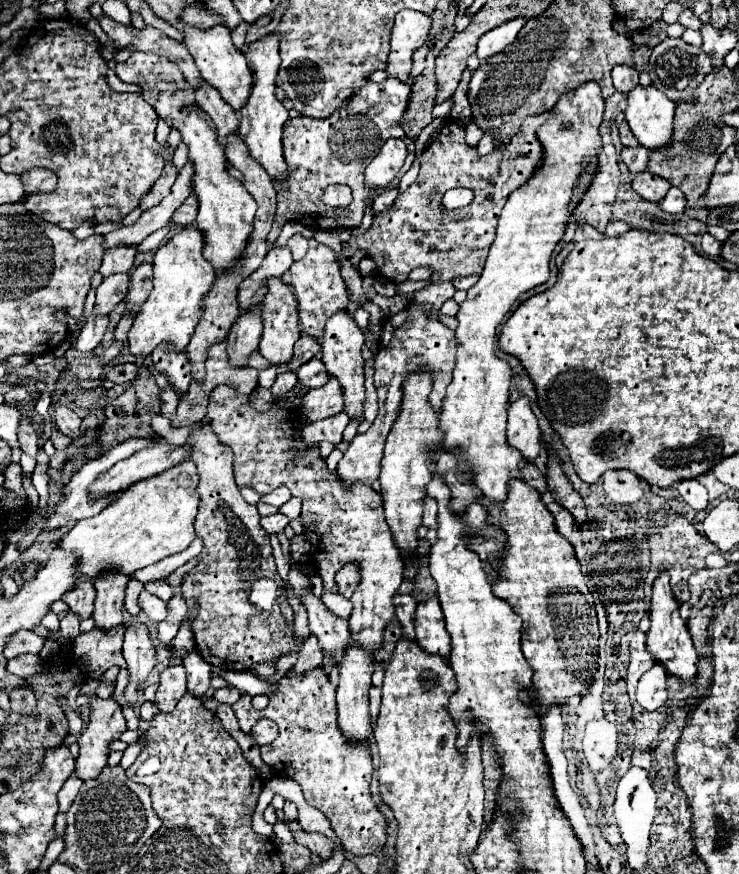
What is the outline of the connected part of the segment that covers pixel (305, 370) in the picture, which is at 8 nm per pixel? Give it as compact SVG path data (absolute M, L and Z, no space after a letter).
M320 358L308 360L304 366L296 370L296 374L298 374L298 382L306 388L320 388L330 378L328 372L324 372L324 362Z

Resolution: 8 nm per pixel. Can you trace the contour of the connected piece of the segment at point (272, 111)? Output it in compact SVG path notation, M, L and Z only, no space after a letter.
M270 32L254 42L246 42L242 48L242 52L248 60L250 72L252 72L252 92L248 96L248 102L240 110L242 112L240 136L248 144L252 158L256 158L272 178L284 180L286 162L282 156L282 126L290 116L288 116L288 110L282 106L282 102L274 94L276 76L278 76L278 68L280 68L278 48L280 48L280 34L278 32Z

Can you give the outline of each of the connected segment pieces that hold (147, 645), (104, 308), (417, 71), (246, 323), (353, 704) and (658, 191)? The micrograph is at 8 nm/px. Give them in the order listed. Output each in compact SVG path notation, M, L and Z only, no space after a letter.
M136 620L134 624L126 626L122 656L126 660L128 670L128 686L124 690L124 698L130 706L134 706L138 700L140 686L146 682L148 674L156 664L156 648L146 624Z
M112 274L102 280L102 284L96 288L96 308L98 314L110 314L126 296L128 290L128 274Z
M424 44L424 46L420 46L420 50L416 50L416 52L412 54L412 76L408 78L408 82L416 80L416 78L422 74L422 70L424 70L424 60L426 60L428 52L430 52L430 46Z
M256 304L256 308L252 308L252 312L242 312L236 318L236 322L232 324L230 334L226 338L230 364L234 364L234 366L248 364L248 356L258 348L262 328L264 328L264 324L260 320L260 304Z
M350 642L340 664L340 684L336 692L336 704L338 704L338 728L344 734L344 738L350 740L352 744L364 742L372 734L372 716L368 712L368 688L372 686L370 682L372 670L374 670L372 654L364 652L358 644Z
M648 170L636 174L636 178L632 180L632 188L646 200L650 202L660 202L666 192L672 188L672 184L668 184L668 180L664 180L662 176L656 176Z

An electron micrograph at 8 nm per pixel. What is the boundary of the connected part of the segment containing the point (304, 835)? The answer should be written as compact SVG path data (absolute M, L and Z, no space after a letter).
M284 820L284 824L290 828L290 832L292 832L292 836L294 836L294 840L298 844L304 844L310 852L314 852L314 854L318 854L322 858L328 858L330 856L332 842L326 836L316 834L316 832L302 830L302 826L298 824L298 820Z

